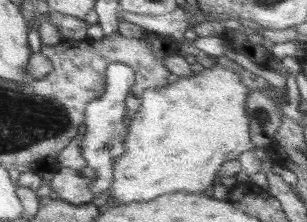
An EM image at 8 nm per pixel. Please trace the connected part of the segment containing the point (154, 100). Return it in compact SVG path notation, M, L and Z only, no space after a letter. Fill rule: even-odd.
M215 62L175 84L144 90L140 108L126 126L124 155L114 161L110 204L154 200L176 190L202 192L210 186L220 166L255 148L248 134L248 94L238 73Z

